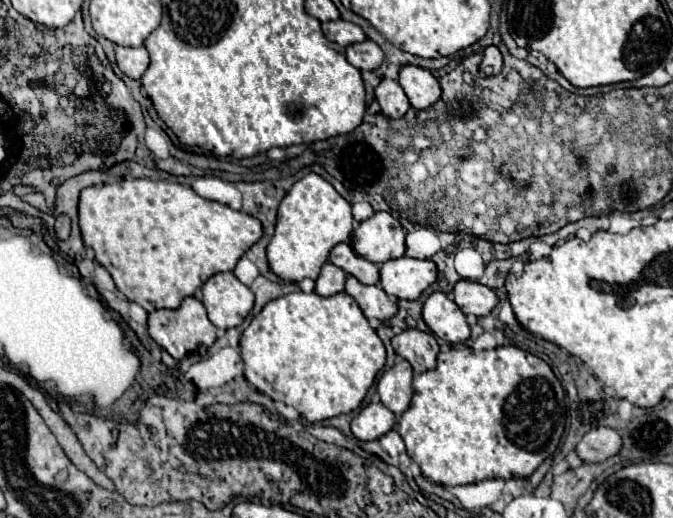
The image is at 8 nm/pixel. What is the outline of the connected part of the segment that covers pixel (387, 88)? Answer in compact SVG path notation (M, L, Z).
M384 78L376 86L376 100L382 108L382 114L388 118L402 118L406 114L406 110L410 108L408 96L404 94L402 86L390 78Z

